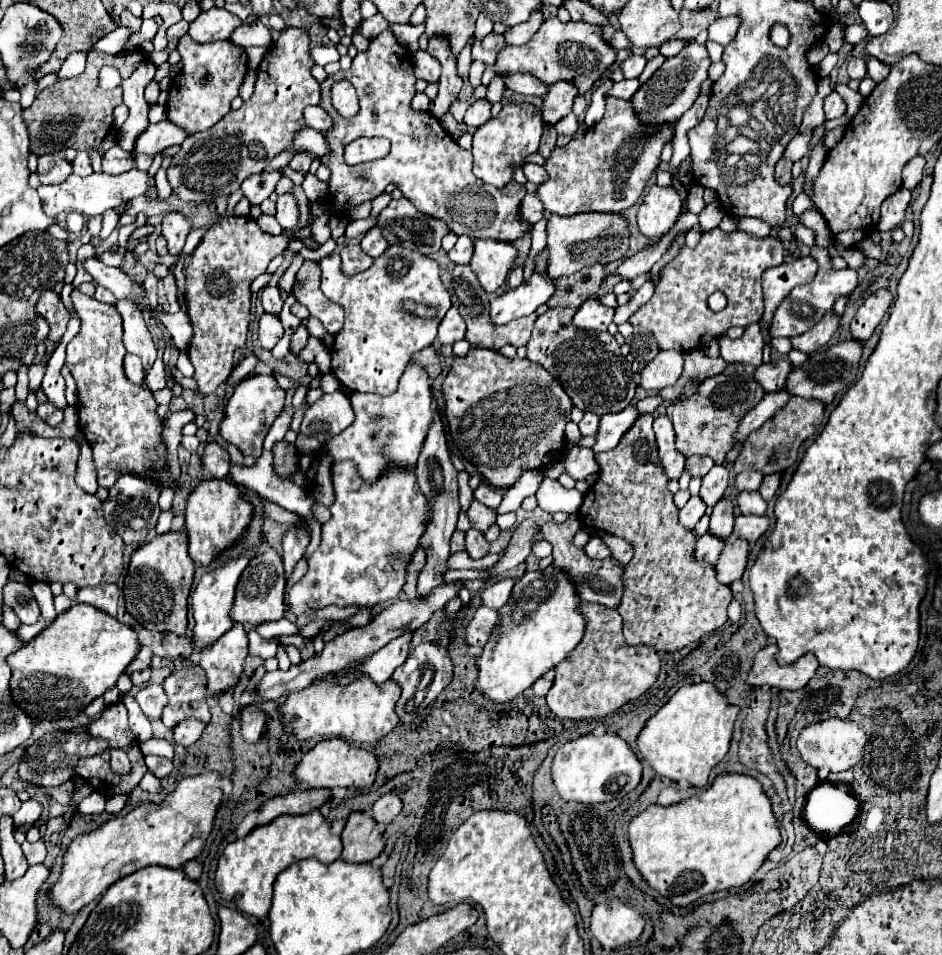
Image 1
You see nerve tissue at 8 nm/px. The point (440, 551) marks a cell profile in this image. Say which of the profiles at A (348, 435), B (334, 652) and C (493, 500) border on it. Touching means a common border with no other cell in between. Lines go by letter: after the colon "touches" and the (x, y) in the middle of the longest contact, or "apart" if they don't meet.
A: touches (423, 441)
B: touches (431, 589)
C: apart

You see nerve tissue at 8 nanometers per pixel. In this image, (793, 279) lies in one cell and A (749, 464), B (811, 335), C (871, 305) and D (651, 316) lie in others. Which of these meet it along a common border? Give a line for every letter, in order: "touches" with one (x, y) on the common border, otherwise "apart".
A: apart
B: apart
C: apart
D: touches (762, 289)

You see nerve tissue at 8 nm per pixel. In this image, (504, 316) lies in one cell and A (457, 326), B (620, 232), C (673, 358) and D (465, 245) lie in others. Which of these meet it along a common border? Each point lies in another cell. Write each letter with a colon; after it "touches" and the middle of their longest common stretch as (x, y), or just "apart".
A: apart
B: touches (549, 275)
C: apart
D: apart

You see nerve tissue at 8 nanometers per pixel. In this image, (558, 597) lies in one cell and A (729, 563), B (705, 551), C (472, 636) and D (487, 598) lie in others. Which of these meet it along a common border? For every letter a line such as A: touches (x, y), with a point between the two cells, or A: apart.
A: apart
B: apart
C: touches (492, 629)
D: touches (509, 595)

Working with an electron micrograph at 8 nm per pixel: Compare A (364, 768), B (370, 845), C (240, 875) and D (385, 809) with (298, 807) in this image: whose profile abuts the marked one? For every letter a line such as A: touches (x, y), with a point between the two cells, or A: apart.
A: touches (319, 787)
B: apart
C: touches (288, 814)
D: apart

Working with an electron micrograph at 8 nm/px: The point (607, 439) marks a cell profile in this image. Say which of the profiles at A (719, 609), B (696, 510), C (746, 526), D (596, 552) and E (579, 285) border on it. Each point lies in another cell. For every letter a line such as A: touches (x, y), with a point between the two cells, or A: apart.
A: touches (619, 439)
B: apart
C: apart
D: apart
E: touches (617, 412)

